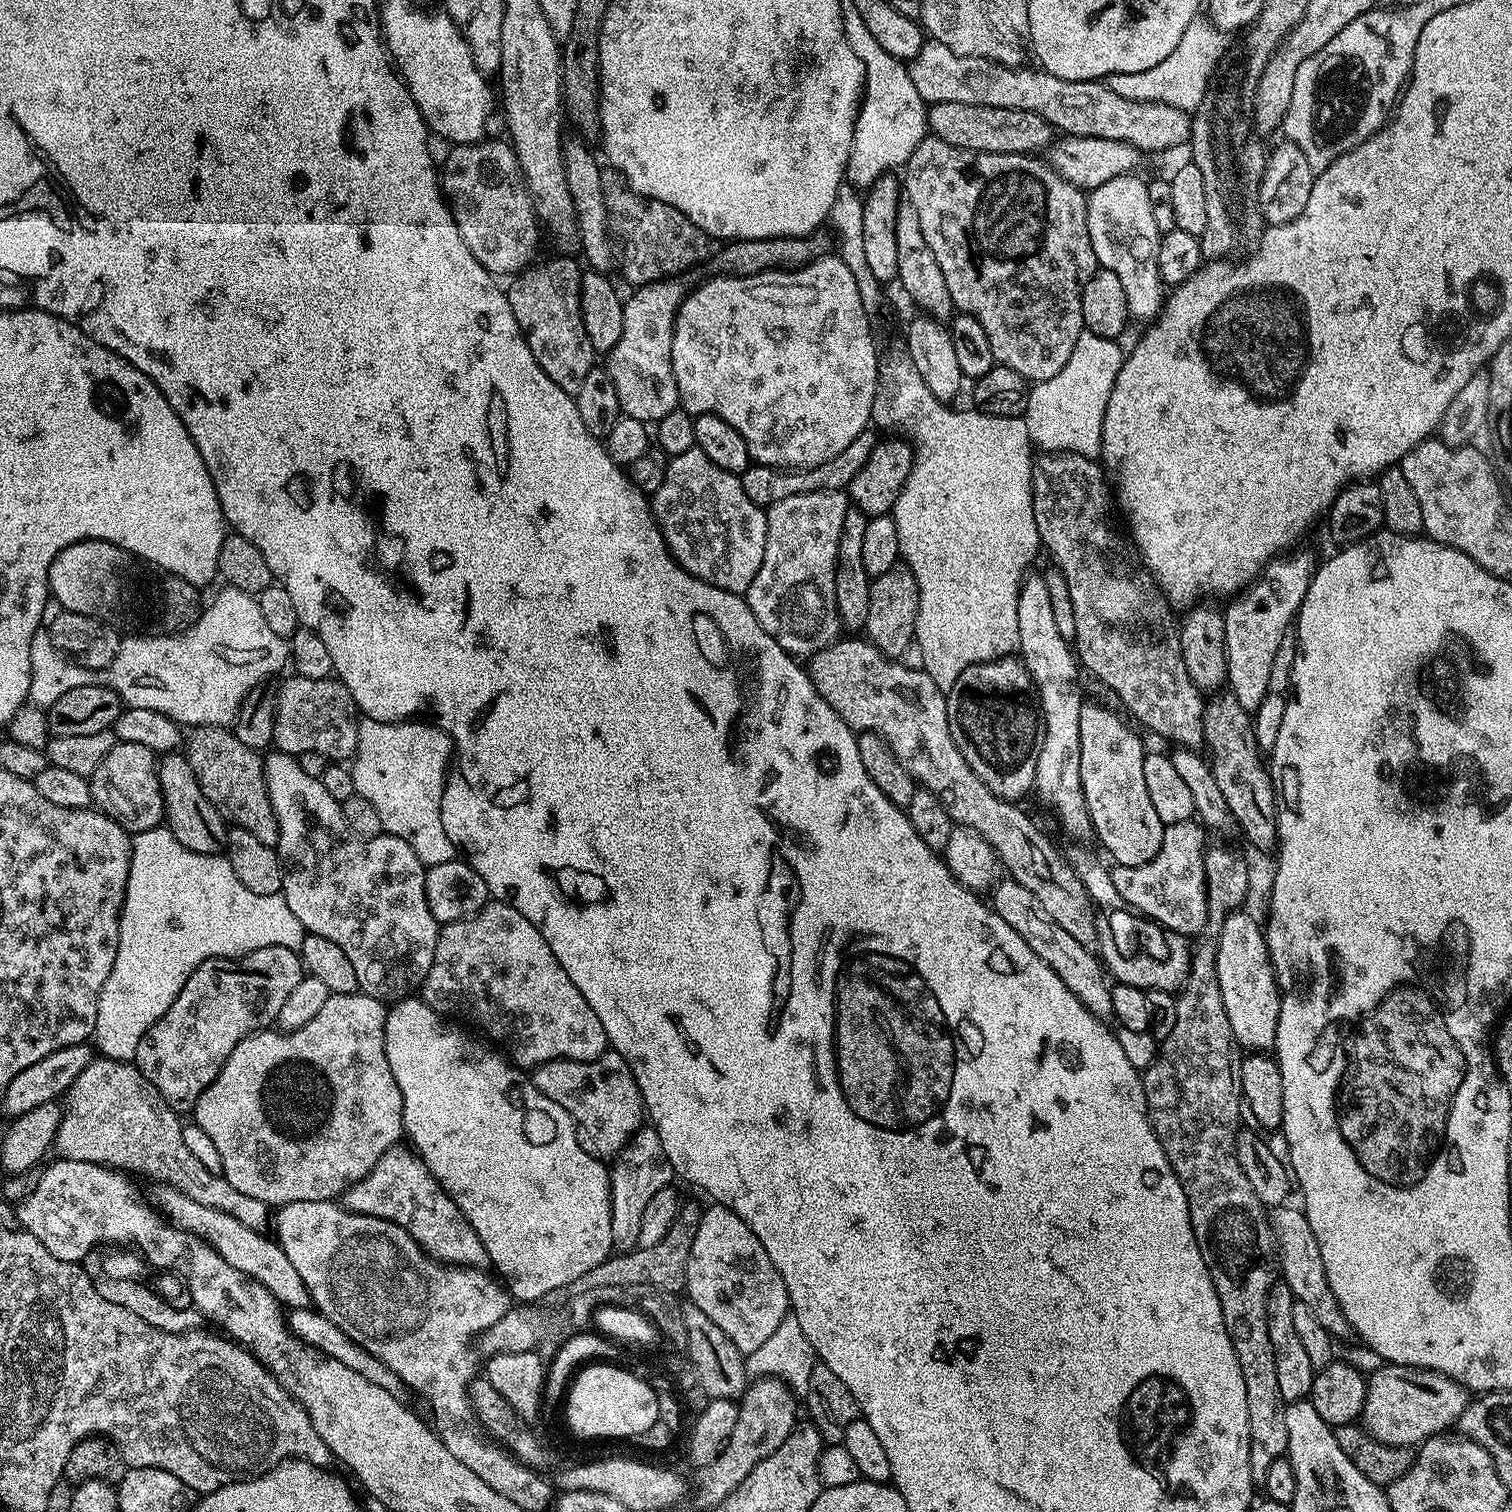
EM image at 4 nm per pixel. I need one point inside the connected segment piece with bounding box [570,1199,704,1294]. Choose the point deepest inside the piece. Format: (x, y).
(665, 1266)

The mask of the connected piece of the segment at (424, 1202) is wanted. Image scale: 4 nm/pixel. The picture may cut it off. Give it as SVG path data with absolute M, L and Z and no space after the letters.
M393 1146L378 1158L374 1170L364 1180L351 1184L342 1203L352 1212L384 1217L402 1226L425 1248L428 1255L446 1264L479 1268L488 1264L488 1255L456 1203L419 1159L411 1147Z

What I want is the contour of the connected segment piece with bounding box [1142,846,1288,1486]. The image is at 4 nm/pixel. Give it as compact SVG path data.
M1205 847L1204 850L1204 889L1206 890L1206 902L1208 903L1208 920L1199 936L1195 937L1194 947L1191 949L1192 962L1188 966L1188 977L1184 980L1183 988L1179 989L1176 1000L1176 1012L1172 1016L1172 1029L1170 1034L1159 1045L1156 1059L1147 1069L1142 1072L1144 1082L1144 1093L1148 1103L1148 1116L1152 1120L1152 1128L1156 1136L1162 1142L1162 1150L1166 1150L1166 1158L1170 1166L1176 1171L1176 1177L1182 1182L1182 1190L1186 1194L1186 1202L1190 1206L1190 1222L1194 1230L1194 1238L1200 1247L1202 1258L1210 1270L1210 1278L1214 1282L1214 1290L1218 1294L1218 1302L1222 1306L1222 1318L1226 1322L1226 1330L1230 1334L1230 1342L1234 1346L1234 1354L1238 1354L1238 1366L1242 1366L1242 1382L1246 1382L1246 1402L1250 1410L1250 1466L1252 1467L1253 1485L1263 1485L1266 1478L1266 1470L1270 1470L1274 1458L1285 1455L1288 1451L1288 1435L1286 1434L1286 1414L1284 1413L1285 1401L1280 1397L1278 1390L1278 1374L1274 1366L1274 1346L1270 1346L1270 1330L1268 1329L1268 1291L1278 1280L1278 1252L1276 1249L1276 1238L1272 1234L1269 1213L1261 1204L1258 1194L1254 1194L1254 1186L1250 1186L1250 1178L1242 1170L1242 1166L1236 1157L1236 1137L1240 1124L1240 1108L1242 1112L1242 1097L1240 1095L1240 1074L1238 1071L1238 1045L1234 1038L1234 1030L1230 1030L1230 1018L1226 1018L1226 1006L1222 1006L1222 990L1218 982L1218 970L1216 969L1216 943L1222 934L1224 920L1231 912L1237 911L1240 904L1248 896L1248 864L1232 848Z

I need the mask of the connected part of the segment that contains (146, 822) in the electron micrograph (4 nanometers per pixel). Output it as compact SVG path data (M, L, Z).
M117 742L90 778L95 807L118 822L128 833L161 827L165 819L157 753L136 742Z

